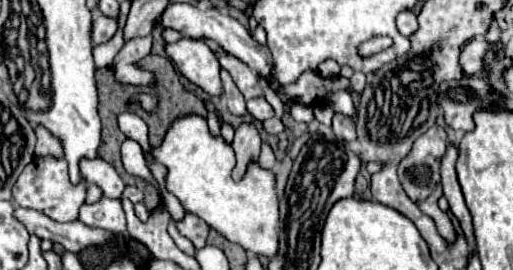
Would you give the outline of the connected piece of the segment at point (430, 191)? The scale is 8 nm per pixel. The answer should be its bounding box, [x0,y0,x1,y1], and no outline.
[398,125,456,243]

